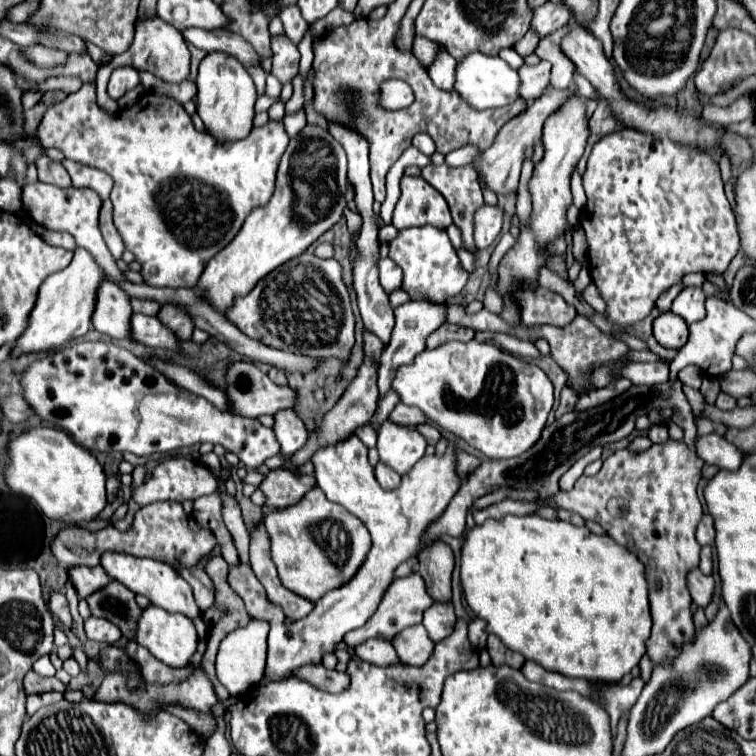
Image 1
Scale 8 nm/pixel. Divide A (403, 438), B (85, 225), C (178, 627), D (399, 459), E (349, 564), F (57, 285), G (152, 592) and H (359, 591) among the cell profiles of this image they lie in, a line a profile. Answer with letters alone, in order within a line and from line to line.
A D
B
C
E
F
G
H

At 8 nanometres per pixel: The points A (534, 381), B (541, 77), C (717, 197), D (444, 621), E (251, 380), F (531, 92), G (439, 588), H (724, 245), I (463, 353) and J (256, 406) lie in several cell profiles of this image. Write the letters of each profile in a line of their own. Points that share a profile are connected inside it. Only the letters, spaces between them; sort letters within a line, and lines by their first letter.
A I
B F
C H
D
E J
G

